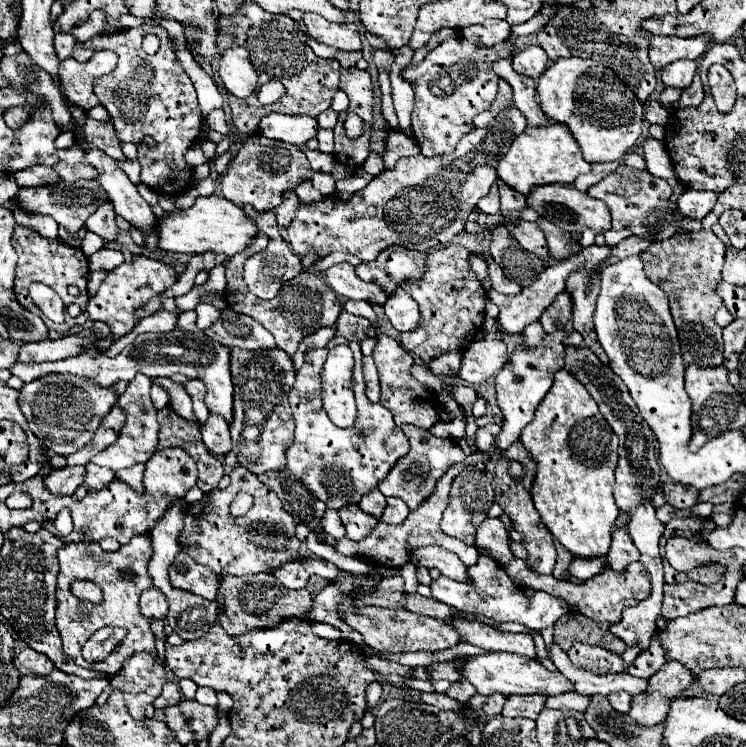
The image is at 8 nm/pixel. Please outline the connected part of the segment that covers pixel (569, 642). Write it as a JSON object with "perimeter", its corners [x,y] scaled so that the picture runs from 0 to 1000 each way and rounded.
{"perimeter":[[[760,819],[757,825],[752,825],[752,830],[747,830],[747,835],[741,838],[741,846],[741,857],[755,870],[763,870],[771,859],[806,865],[824,876],[835,876],[840,867],[832,854],[822,851],[819,846],[806,846],[806,841],[800,841],[795,830],[779,825],[776,819]]]}

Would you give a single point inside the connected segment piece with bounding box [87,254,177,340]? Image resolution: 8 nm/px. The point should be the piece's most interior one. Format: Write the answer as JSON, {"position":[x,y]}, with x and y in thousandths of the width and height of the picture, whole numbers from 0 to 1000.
{"position":[168,386]}

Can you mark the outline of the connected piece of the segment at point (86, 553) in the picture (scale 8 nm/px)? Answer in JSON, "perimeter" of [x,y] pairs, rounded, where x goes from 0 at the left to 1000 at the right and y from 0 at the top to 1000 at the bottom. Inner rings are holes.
{"perimeter":[[[178,718],[178,723],[168,731],[162,731],[157,739],[141,739],[135,736],[135,731],[130,726],[103,726],[103,728],[87,728],[87,734],[76,742],[79,747],[79,774],[76,774],[76,843],[82,849],[82,857],[84,857],[84,870],[87,876],[106,892],[117,892],[117,894],[125,894],[130,900],[141,900],[141,902],[154,902],[162,889],[176,881],[178,876],[184,873],[202,873],[205,878],[210,876],[208,870],[208,851],[200,841],[200,830],[194,830],[186,819],[186,801],[189,795],[202,787],[202,776],[200,776],[200,768],[197,768],[197,752],[200,752],[200,744],[202,744],[202,723],[194,720],[194,718]],[[98,776],[125,776],[125,779],[143,779],[143,793],[141,793],[141,809],[114,809],[111,803],[101,803],[101,798],[92,793],[92,782]],[[141,838],[168,838],[170,841],[170,851],[168,857],[138,884],[138,886],[130,886],[130,889],[114,889],[111,878],[109,878],[109,867],[111,862],[122,854],[125,846],[130,846],[133,841],[141,841]]]}

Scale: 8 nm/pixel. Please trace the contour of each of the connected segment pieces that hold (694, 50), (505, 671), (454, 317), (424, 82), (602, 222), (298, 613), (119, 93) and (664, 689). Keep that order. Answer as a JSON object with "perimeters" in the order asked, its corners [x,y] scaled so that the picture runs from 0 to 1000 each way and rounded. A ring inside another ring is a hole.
{"perimeters":[[[[937,46],[937,48],[924,48],[924,51],[875,48],[870,56],[870,80],[878,86],[878,91],[891,91],[894,86],[913,78],[934,80],[956,59],[958,54],[950,46]]],[[[650,873],[650,876],[637,876],[637,878],[613,878],[605,886],[621,889],[615,894],[618,905],[629,910],[642,929],[752,929],[760,924],[768,924],[768,916],[757,905],[744,905],[739,902],[731,892],[725,892],[720,884],[698,876],[682,876],[682,873]]],[[[605,327],[591,335],[578,335],[572,348],[572,364],[559,378],[543,378],[538,386],[562,407],[564,415],[564,436],[554,444],[540,444],[538,458],[543,469],[554,471],[567,487],[575,487],[583,477],[594,471],[613,469],[621,471],[629,458],[634,458],[637,447],[623,447],[626,436],[647,436],[650,431],[650,386],[642,378],[639,367],[631,361],[629,345],[634,343],[618,327]]],[[[605,51],[578,67],[559,91],[546,91],[538,96],[543,107],[554,112],[556,145],[551,155],[551,174],[564,195],[567,209],[594,209],[605,206],[613,190],[631,174],[634,158],[661,139],[666,129],[669,102],[658,94],[658,83],[666,78],[688,75],[688,62],[682,54],[661,64],[639,64],[621,51]]],[[[728,246],[720,252],[714,249],[714,254],[706,260],[706,276],[763,313],[779,313],[784,303],[795,305],[798,311],[811,311],[816,308],[816,300],[819,300],[816,278],[811,278],[806,268],[790,265],[784,257],[773,254],[768,246]]],[[[345,768],[345,771],[299,771],[294,795],[291,795],[291,809],[294,809],[294,833],[299,843],[310,851],[331,849],[336,843],[347,841],[366,841],[382,827],[403,827],[412,830],[412,822],[417,817],[417,795],[412,787],[403,790],[387,790],[387,787],[374,787],[371,779],[366,776],[366,768]]],[[[186,35],[162,40],[151,48],[133,46],[114,59],[103,56],[95,75],[103,83],[117,83],[133,67],[151,67],[160,75],[154,94],[127,107],[127,126],[133,137],[143,145],[160,187],[184,193],[189,244],[210,257],[229,257],[229,260],[240,260],[256,252],[253,249],[256,222],[248,220],[245,206],[251,198],[259,195],[259,190],[269,177],[269,147],[264,139],[259,110],[237,83],[237,75],[227,59],[221,37]],[[197,46],[205,46],[216,54],[216,62],[208,72],[194,72],[194,67],[189,64],[189,56]],[[194,179],[208,185],[210,190],[208,198],[189,195]]],[[[889,889],[870,908],[870,926],[849,933],[843,959],[859,972],[886,969],[891,964],[891,953],[897,950],[897,932],[908,932],[908,926],[924,921],[926,913],[929,902],[924,902],[916,889]]]]}

